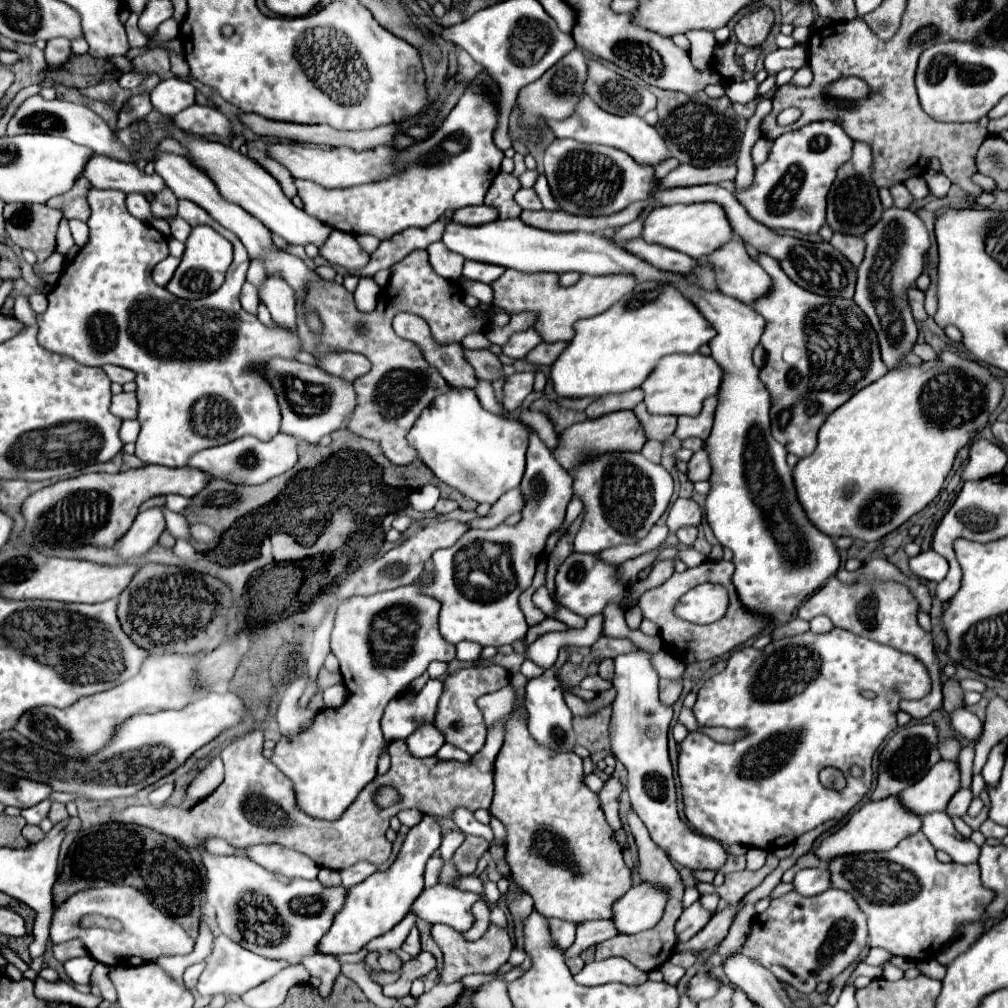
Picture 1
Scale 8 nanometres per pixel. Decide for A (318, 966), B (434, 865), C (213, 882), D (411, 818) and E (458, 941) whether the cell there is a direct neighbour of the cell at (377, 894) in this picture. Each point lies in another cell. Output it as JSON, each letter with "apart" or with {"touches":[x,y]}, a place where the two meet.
{"A":{"touches":[327,954]},"B":{"touches":[424,869]},"C":{"touches":[334,916]},"D":{"touches":[417,823]},"E":"apart"}

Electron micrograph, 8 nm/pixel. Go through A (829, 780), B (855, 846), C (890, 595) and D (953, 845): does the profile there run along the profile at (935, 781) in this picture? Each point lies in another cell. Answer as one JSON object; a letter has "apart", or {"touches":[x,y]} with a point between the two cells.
{"A":"apart","B":{"touches":[906,808]},"C":"apart","D":{"touches":[932,811]}}

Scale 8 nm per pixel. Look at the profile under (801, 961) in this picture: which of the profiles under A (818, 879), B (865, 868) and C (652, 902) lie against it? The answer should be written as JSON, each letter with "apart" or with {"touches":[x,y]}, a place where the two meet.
{"A":{"touches":[811,895]},"B":{"touches":[858,907]},"C":"apart"}

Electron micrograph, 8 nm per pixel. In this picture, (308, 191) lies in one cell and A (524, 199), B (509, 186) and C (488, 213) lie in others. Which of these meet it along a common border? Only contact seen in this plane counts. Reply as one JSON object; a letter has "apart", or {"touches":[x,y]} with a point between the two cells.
{"A":"apart","B":{"touches":[490,186]},"C":{"touches":[468,206]}}

